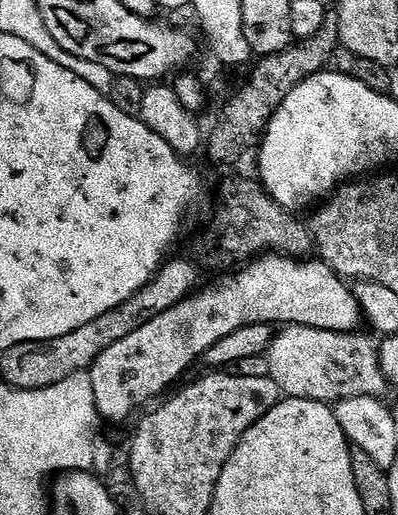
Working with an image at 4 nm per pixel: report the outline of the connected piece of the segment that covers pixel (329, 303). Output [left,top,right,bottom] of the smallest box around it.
[88,254,363,424]

